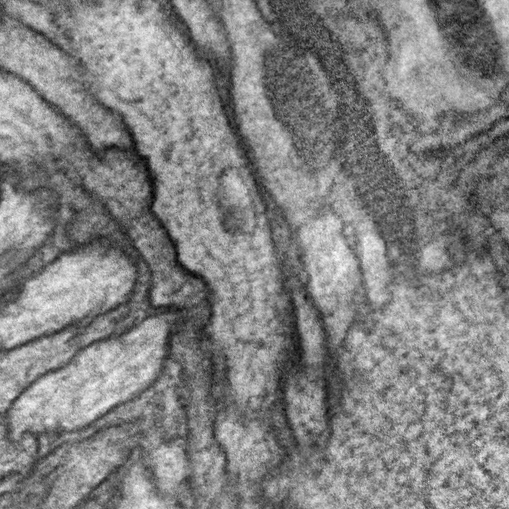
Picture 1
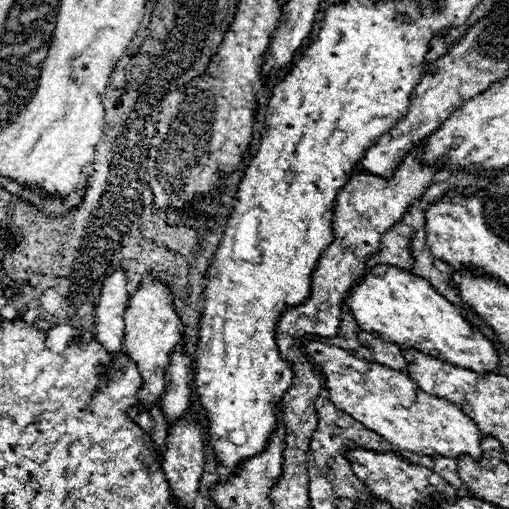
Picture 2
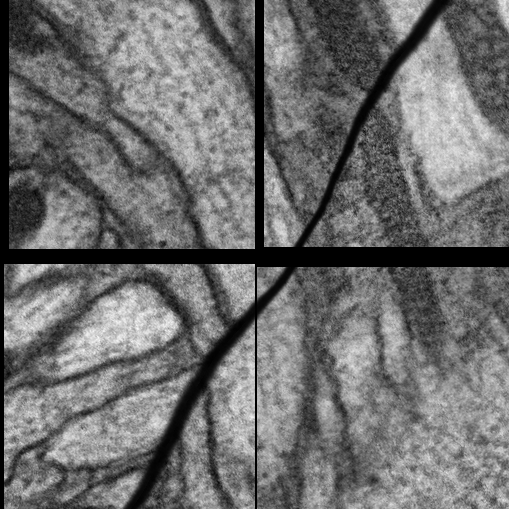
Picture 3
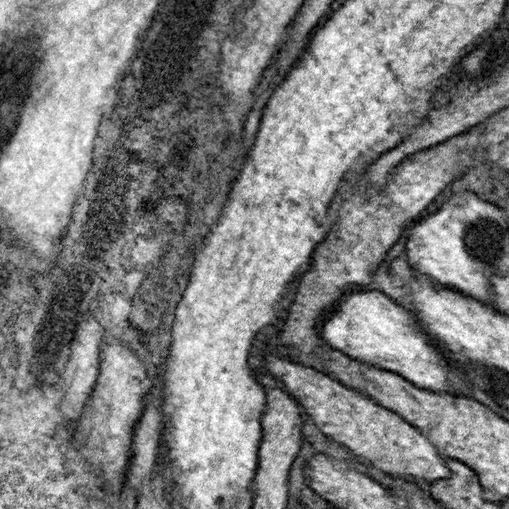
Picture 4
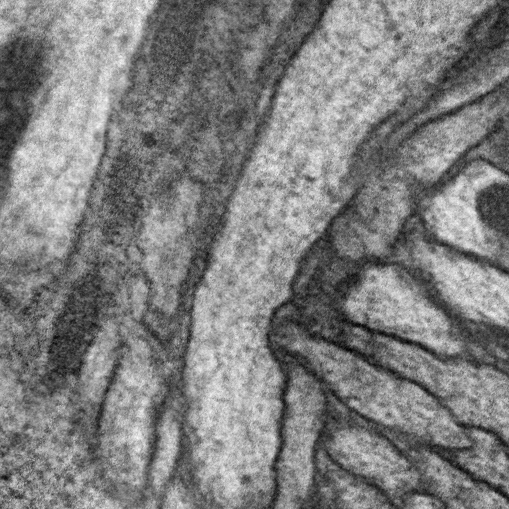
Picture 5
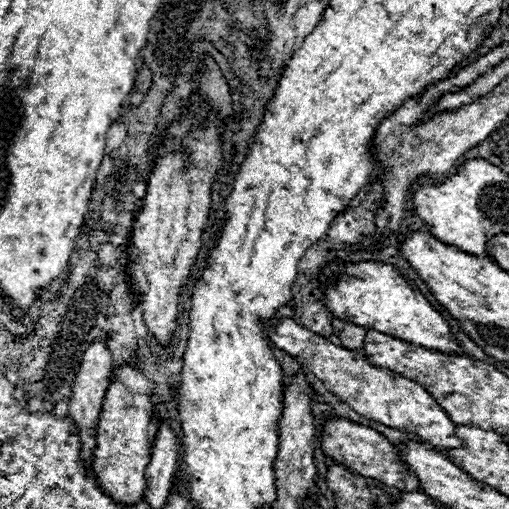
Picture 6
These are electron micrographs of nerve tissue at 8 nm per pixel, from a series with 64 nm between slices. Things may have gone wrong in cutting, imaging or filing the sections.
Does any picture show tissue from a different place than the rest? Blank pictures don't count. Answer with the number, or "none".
none

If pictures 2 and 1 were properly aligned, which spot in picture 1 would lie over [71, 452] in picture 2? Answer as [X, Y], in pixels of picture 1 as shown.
[422, 412]

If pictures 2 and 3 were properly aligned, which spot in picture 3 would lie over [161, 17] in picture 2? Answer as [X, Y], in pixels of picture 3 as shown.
[369, 17]

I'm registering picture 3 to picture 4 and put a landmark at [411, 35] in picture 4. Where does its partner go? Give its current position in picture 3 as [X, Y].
[102, 3]

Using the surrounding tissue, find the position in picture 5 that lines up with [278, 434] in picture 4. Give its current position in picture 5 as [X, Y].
[302, 411]

